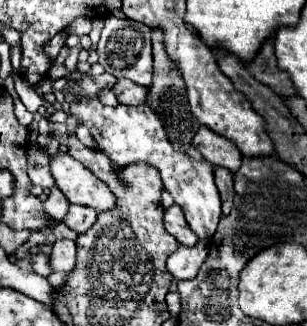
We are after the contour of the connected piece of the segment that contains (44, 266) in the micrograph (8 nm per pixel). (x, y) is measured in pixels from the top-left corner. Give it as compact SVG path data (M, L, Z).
M38 251L38 253L30 253L30 263L32 263L32 269L39 275L47 277L51 274L50 255L46 251Z

